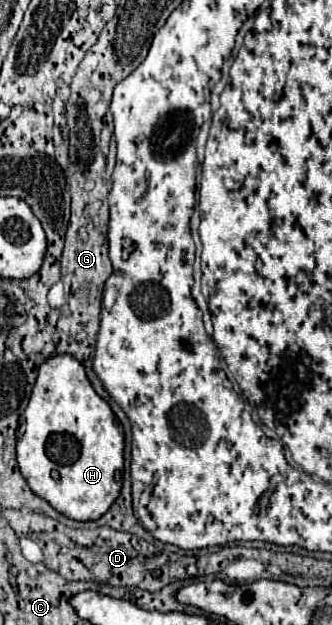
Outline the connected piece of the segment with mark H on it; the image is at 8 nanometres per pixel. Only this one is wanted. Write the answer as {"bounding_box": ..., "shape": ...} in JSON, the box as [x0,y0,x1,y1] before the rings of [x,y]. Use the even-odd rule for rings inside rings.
{"bounding_box":[16,354,124,520],"shape":[[[70,354],[50,356],[38,372],[28,408],[22,414],[22,424],[18,428],[16,460],[22,476],[26,478],[30,490],[44,498],[50,506],[72,520],[98,520],[120,496],[122,484],[114,478],[116,470],[124,466],[124,428],[114,416],[108,402],[104,402],[86,378],[84,366]],[[52,470],[60,472],[60,480],[52,478]]]}

